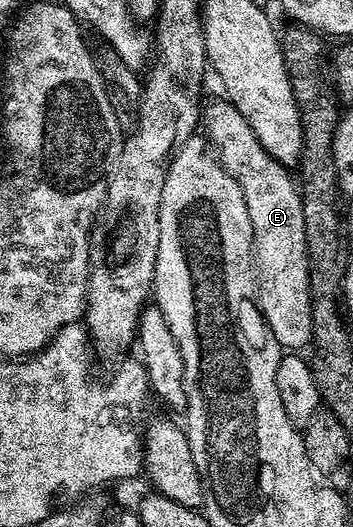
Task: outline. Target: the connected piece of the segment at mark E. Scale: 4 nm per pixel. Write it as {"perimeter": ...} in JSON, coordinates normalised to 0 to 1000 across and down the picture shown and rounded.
{"perimeter":[[[620,186],[609,197],[581,199],[578,205],[578,256],[609,283],[629,281],[623,287],[623,302],[646,323],[646,330],[657,330],[657,338],[669,338],[680,345],[680,353],[691,361],[691,376],[703,383],[703,414],[714,414],[714,444],[720,446],[720,507],[725,510],[725,575],[742,602],[751,603],[754,615],[771,626],[771,634],[782,634],[782,649],[799,655],[810,664],[856,664],[856,658],[875,655],[890,643],[890,626],[884,622],[884,571],[878,569],[878,514],[873,512],[873,474],[867,472],[867,446],[861,444],[861,398],[856,397],[856,368],[847,351],[839,347],[836,336],[824,332],[816,321],[793,309],[782,300],[771,300],[759,292],[759,285],[748,285],[748,277],[737,277],[737,266],[725,262],[725,254],[714,254],[714,239],[703,239],[703,231],[691,224],[691,216],[680,216],[680,209],[669,209],[637,186]]]}

